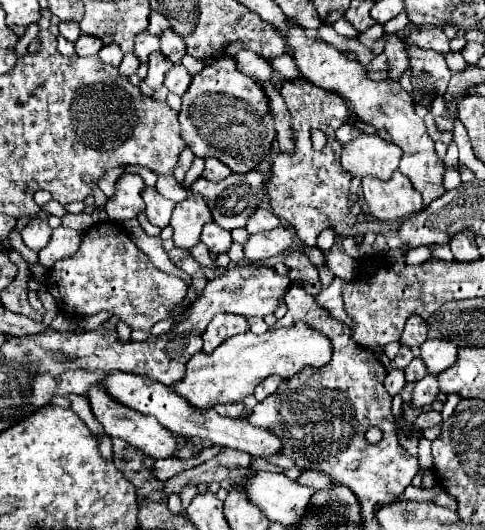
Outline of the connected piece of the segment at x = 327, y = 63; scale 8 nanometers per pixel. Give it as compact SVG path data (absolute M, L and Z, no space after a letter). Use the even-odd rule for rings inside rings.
M288 18L288 32L284 32L284 40L292 50L292 58L300 74L312 84L340 94L362 122L372 124L384 140L404 150L404 156L400 160L400 172L406 174L410 182L416 186L416 190L422 194L424 206L440 198L444 194L442 186L444 164L434 152L434 140L428 136L424 120L416 114L412 96L404 92L397 82L368 78L366 68L360 62L348 60L348 56L336 50L332 44L324 40L312 40L304 32L306 32L304 26L300 26L294 18Z

